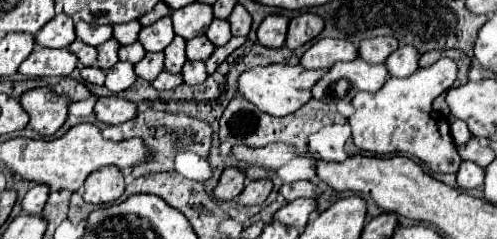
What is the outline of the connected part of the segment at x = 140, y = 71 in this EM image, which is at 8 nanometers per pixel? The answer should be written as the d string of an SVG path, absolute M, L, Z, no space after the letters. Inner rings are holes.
M145 53L145 57L135 65L137 77L145 81L153 81L163 71L163 53Z

